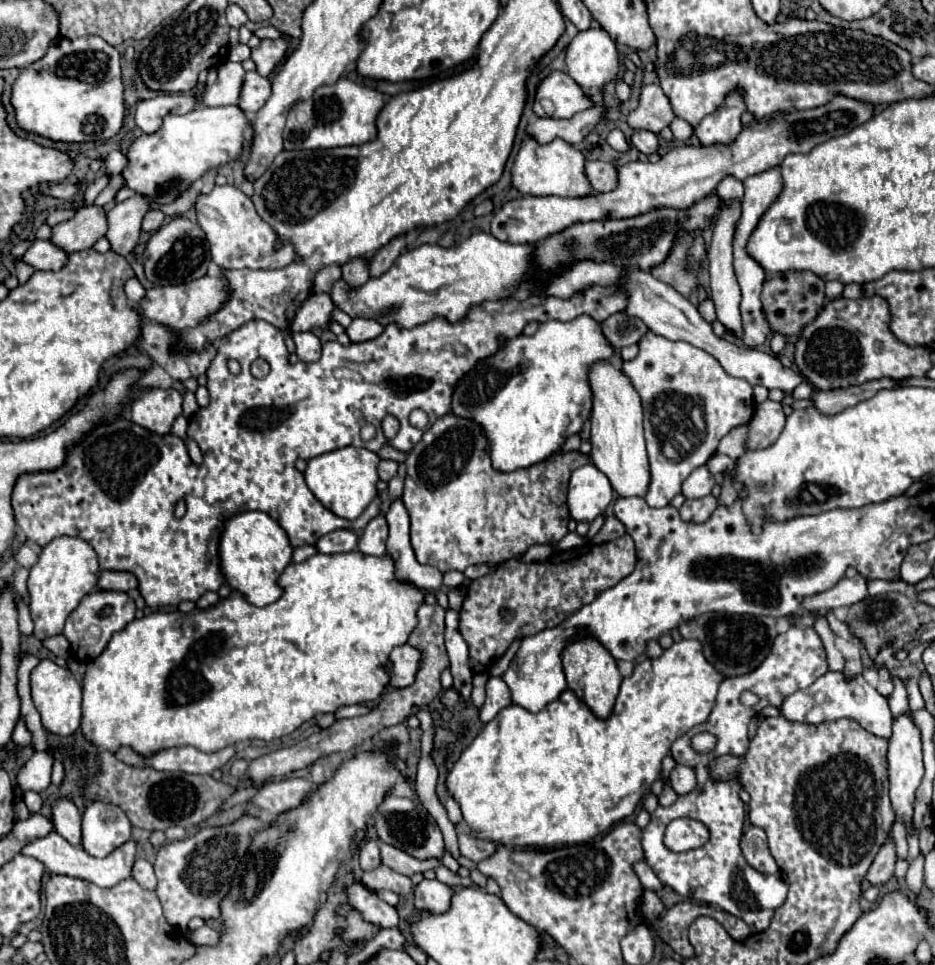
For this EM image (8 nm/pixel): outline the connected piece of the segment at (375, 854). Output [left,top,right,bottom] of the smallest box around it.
[359,841,381,871]

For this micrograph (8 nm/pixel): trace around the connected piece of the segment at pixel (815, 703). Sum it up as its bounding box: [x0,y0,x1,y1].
[781,673,891,739]

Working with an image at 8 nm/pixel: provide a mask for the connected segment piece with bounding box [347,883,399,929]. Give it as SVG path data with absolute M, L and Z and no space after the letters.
M353 883L347 887L347 905L351 909L357 909L361 917L367 923L373 923L375 927L397 927L397 911L395 907L381 901L371 889L367 889L363 883Z

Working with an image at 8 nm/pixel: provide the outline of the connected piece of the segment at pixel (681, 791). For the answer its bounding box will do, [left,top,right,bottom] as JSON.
[669,765,695,795]

